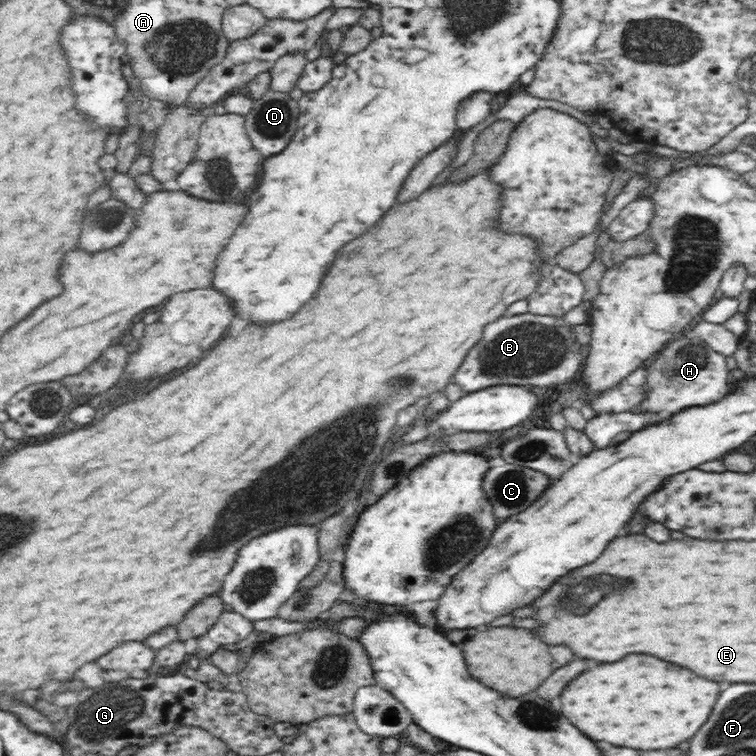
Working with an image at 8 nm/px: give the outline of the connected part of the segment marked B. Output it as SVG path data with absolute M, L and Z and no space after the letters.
M532 313L504 316L490 324L480 344L466 355L452 378L465 394L476 394L496 386L554 386L574 380L582 366L581 344L575 339L572 325L562 317Z

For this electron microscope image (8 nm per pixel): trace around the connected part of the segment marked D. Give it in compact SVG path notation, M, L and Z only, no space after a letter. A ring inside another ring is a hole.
M272 91L266 92L262 98L253 101L252 110L245 116L245 129L254 145L254 148L265 159L282 152L290 138L298 130L298 103L289 95Z

